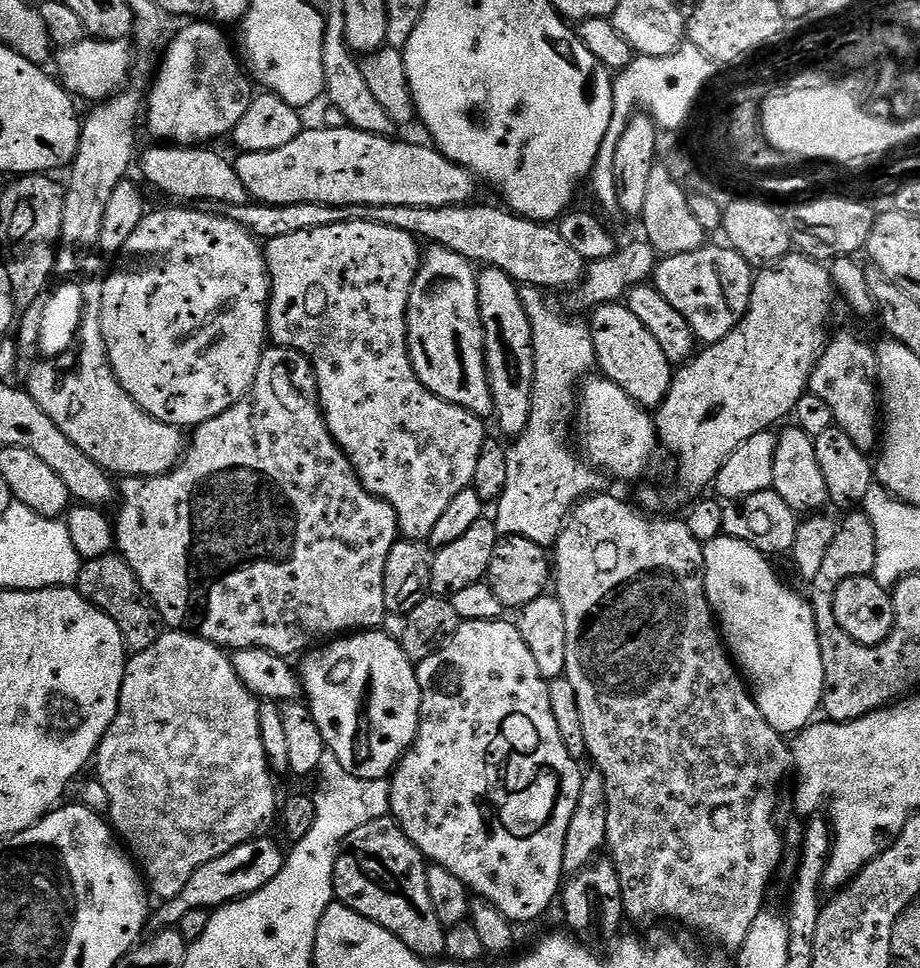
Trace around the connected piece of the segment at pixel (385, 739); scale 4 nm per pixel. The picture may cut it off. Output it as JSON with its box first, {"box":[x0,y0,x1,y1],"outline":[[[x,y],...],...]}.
{"box":[298,630,420,780],"outline":[[[360,630],[355,634],[344,634],[331,642],[325,643],[319,650],[312,650],[303,657],[304,665],[299,665],[298,675],[306,697],[308,709],[314,714],[314,722],[318,722],[318,730],[322,730],[324,747],[330,753],[331,759],[339,762],[342,770],[354,774],[358,778],[382,780],[391,777],[395,767],[400,763],[404,753],[412,747],[416,740],[416,731],[420,728],[420,687],[416,677],[416,664],[402,650],[399,639],[395,635],[387,636],[384,630]]]}

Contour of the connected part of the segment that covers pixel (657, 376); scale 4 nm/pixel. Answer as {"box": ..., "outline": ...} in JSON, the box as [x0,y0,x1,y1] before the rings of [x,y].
{"box":[590,303,674,410],"outline":[[[627,303],[602,304],[591,309],[590,327],[592,342],[596,351],[596,363],[603,379],[614,382],[633,402],[645,410],[655,410],[666,398],[672,385],[674,365],[662,354],[654,334],[630,314]]]}

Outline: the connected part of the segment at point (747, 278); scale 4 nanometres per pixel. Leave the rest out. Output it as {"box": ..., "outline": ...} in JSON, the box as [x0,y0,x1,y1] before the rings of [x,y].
{"box":[653,247,753,345],"outline":[[[704,247],[690,254],[668,256],[657,263],[653,285],[691,326],[693,335],[705,345],[717,344],[745,316],[752,293],[753,267],[731,247]]]}

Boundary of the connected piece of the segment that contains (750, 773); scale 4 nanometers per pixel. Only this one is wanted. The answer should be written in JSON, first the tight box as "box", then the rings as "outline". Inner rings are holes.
{"box":[554,494,792,950],"outline":[[[593,494],[580,501],[564,522],[564,528],[556,537],[554,545],[554,595],[562,606],[562,614],[566,614],[566,666],[564,676],[574,686],[578,694],[578,714],[582,714],[582,734],[586,734],[586,756],[590,761],[593,760],[595,771],[602,774],[606,782],[606,798],[608,799],[608,825],[606,834],[608,843],[606,845],[607,855],[612,864],[618,870],[618,882],[622,882],[622,902],[624,903],[624,915],[629,921],[641,920],[644,924],[652,924],[655,920],[677,920],[680,924],[685,924],[688,928],[693,928],[696,932],[701,932],[704,936],[709,936],[716,944],[721,944],[724,948],[739,950],[746,942],[746,934],[750,934],[750,926],[754,926],[754,918],[765,911],[766,904],[764,899],[768,896],[768,883],[772,880],[772,874],[784,854],[784,840],[780,837],[780,828],[776,825],[776,807],[780,804],[780,783],[784,779],[789,779],[790,769],[792,768],[792,754],[785,737],[779,732],[775,732],[762,718],[762,710],[758,710],[755,700],[752,699],[751,691],[741,673],[738,671],[726,645],[720,629],[716,622],[708,595],[704,589],[704,545],[690,534],[687,523],[680,520],[655,520],[655,515],[645,514],[639,507],[627,504],[624,500],[619,500],[616,496],[604,496],[605,494]]]}

